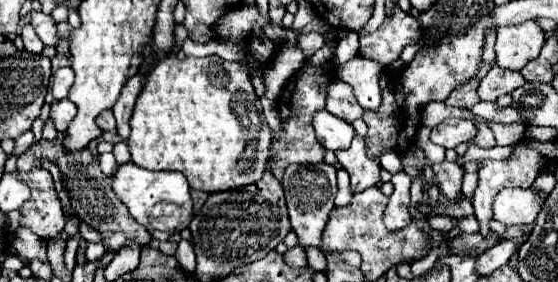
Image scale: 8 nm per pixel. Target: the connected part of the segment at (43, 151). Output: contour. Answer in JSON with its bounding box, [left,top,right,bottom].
[17,133,153,253]

